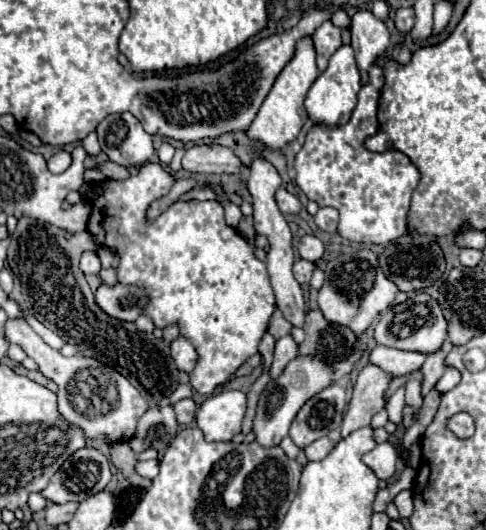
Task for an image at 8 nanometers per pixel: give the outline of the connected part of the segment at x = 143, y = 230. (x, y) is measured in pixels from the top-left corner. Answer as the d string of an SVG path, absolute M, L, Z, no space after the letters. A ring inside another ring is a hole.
M144 163L138 167L138 173L128 179L104 179L90 185L94 199L90 203L88 231L98 245L106 245L120 257L118 281L122 285L140 285L148 293L144 315L148 315L158 329L178 325L180 335L192 341L200 359L196 369L190 373L190 385L198 393L212 395L216 387L230 381L246 359L258 353L258 343L268 329L276 299L270 287L266 263L254 255L254 249L236 229L226 225L224 209L218 201L182 201L174 203L154 221L146 219L148 205L164 197L172 189L174 181L174 175L160 163Z

